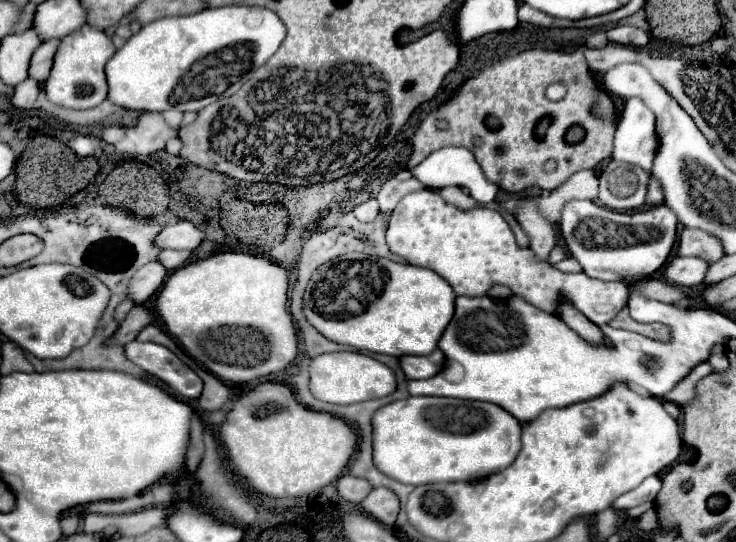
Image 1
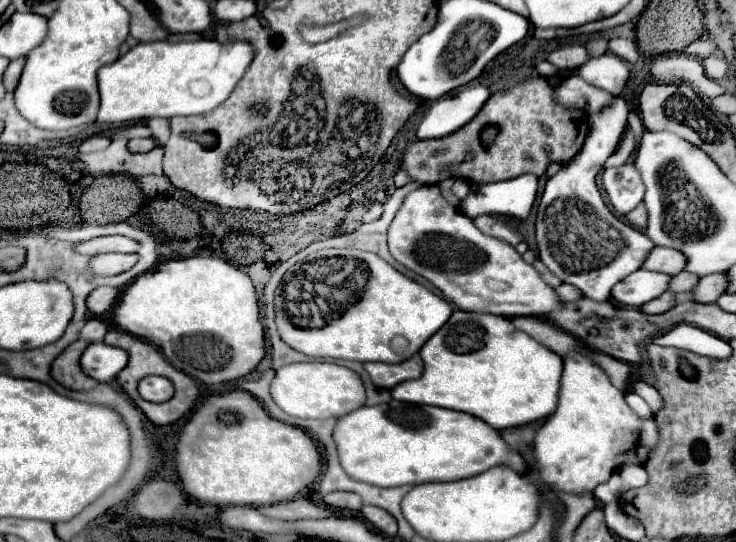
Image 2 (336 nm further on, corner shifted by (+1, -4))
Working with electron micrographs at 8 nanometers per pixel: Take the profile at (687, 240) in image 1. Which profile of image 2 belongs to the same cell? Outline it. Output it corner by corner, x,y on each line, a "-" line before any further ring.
655,246
649,254
649,258
643,264
645,270
653,270
653,272
663,272
669,276
679,274
681,270
685,270
685,258
683,252
675,250
675,248
665,248
665,246

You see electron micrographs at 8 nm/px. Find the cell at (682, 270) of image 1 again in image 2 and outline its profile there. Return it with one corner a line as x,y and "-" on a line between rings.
637,270
625,280
617,282
611,290
611,296
625,306
643,306
655,298
659,298
663,292
667,292
671,282
671,276
651,270

